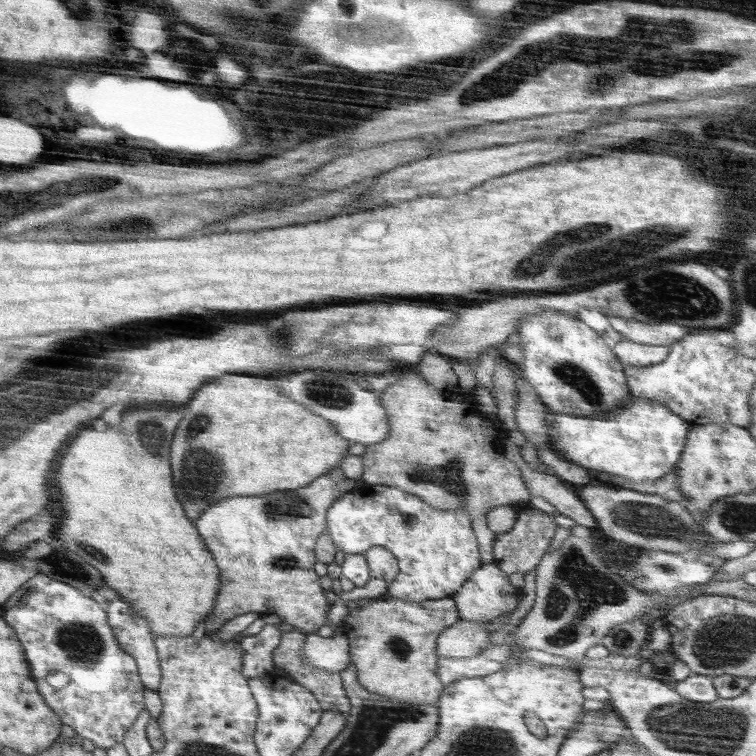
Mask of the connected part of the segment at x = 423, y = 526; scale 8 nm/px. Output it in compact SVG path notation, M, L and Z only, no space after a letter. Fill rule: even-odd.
M376 484L374 486L358 486L350 492L336 498L328 512L328 524L330 538L335 548L345 555L364 554L374 546L382 546L394 554L398 560L399 574L388 584L386 594L406 600L406 602L424 602L424 600L436 600L452 597L456 591L465 586L466 579L470 578L480 568L478 560L478 542L474 536L473 521L464 512L464 508L456 510L438 510L420 500L418 496L412 496L410 492L402 489Z

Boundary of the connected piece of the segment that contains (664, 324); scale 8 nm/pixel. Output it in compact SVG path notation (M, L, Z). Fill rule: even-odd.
M607 315L606 317L610 321L610 328L620 333L622 338L640 344L670 346L689 334L687 329L674 324L674 322L662 321L655 324L643 324L627 322L620 318L614 319Z

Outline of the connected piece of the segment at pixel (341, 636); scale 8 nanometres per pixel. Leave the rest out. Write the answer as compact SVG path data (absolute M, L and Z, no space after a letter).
M337 627L334 636L329 638L322 638L317 632L308 633L300 654L304 656L306 666L332 674L344 670L348 662L352 662L352 652L348 654L348 643L342 627Z

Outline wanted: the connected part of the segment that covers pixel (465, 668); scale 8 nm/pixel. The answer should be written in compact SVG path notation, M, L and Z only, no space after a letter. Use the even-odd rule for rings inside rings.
M480 654L470 658L448 658L442 657L438 660L437 674L442 680L444 688L450 683L461 678L479 678L492 674L500 667L504 667L502 662L487 659Z

